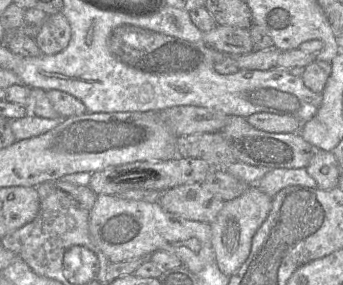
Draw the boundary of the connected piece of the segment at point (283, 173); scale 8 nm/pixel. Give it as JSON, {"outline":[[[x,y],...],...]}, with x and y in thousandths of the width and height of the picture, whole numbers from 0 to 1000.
{"outline":[[[808,589],[784,596],[746,646],[749,656],[790,695],[819,663],[869,649],[924,660],[921,635],[889,589]]]}

